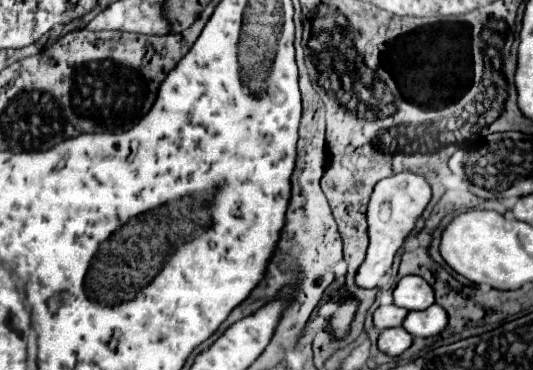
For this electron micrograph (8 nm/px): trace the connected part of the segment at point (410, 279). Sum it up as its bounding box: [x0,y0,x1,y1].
[394,276,434,310]

